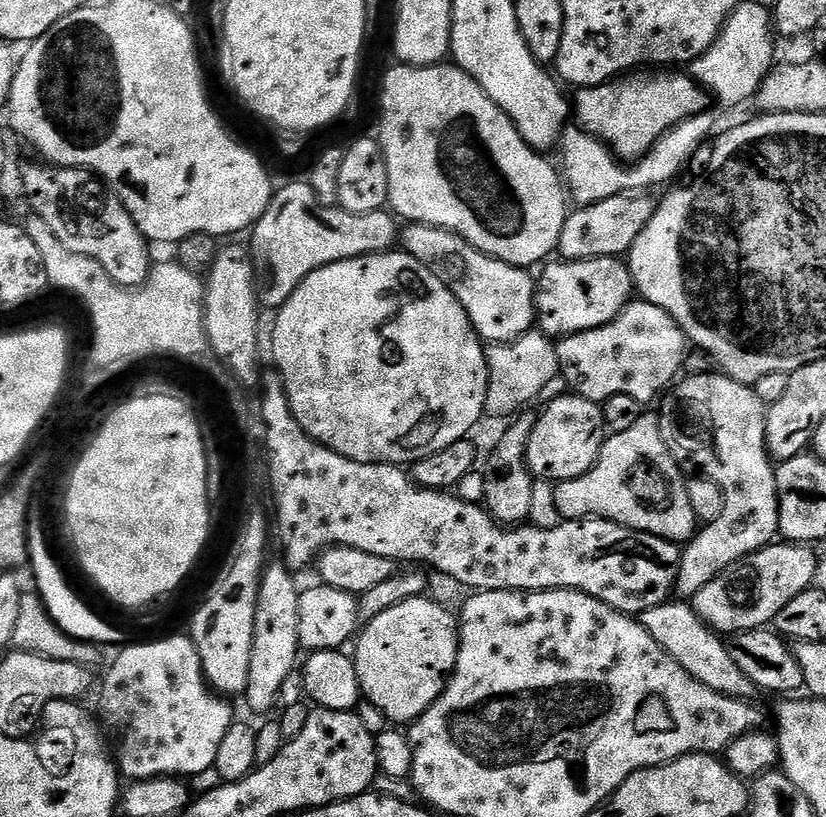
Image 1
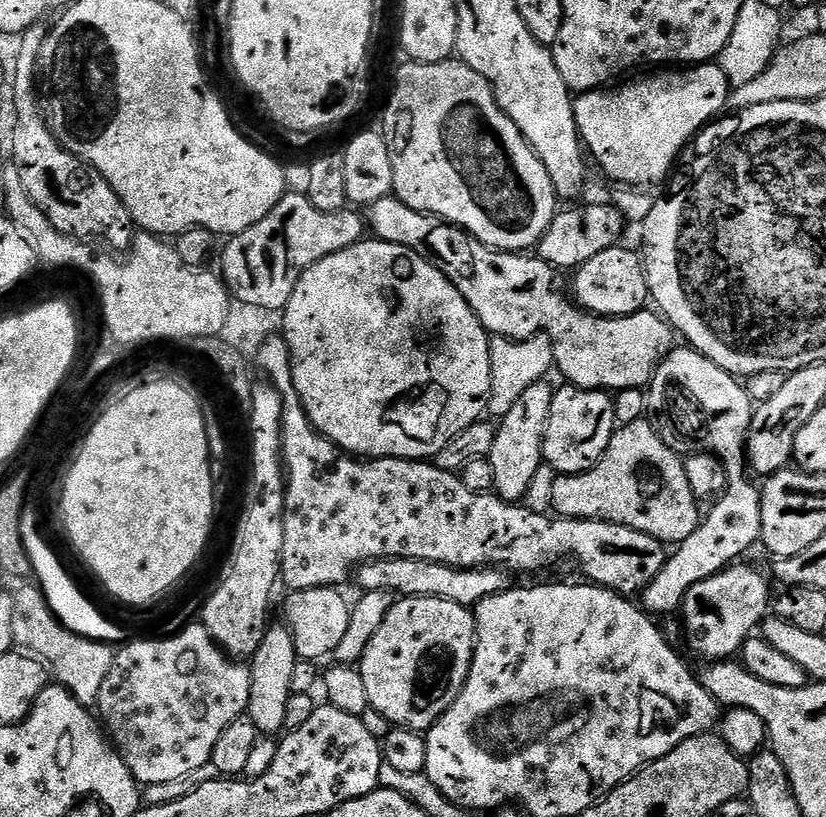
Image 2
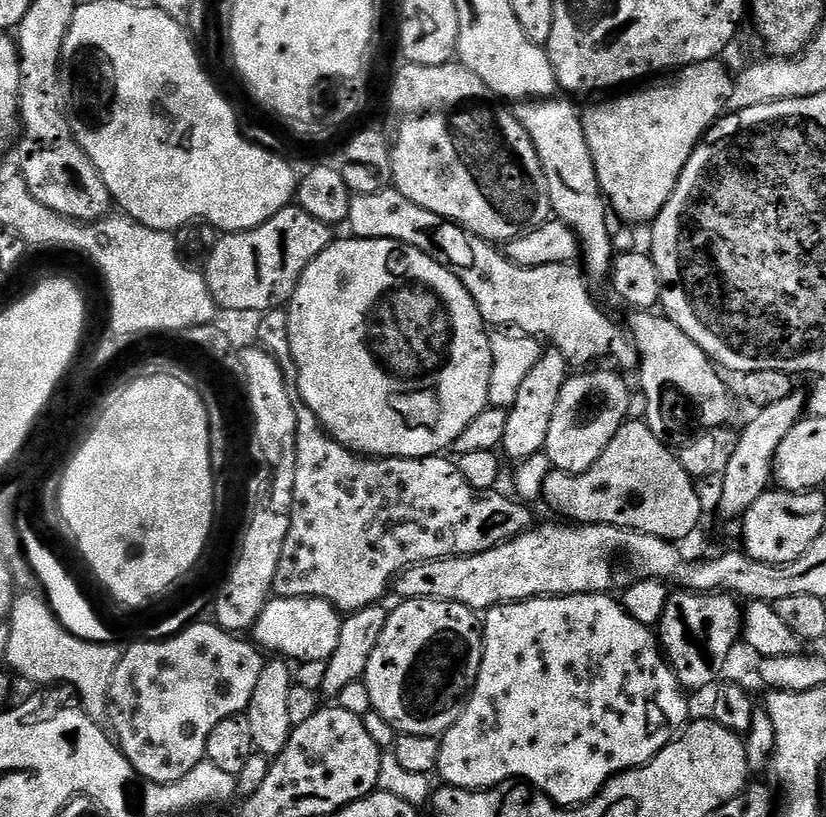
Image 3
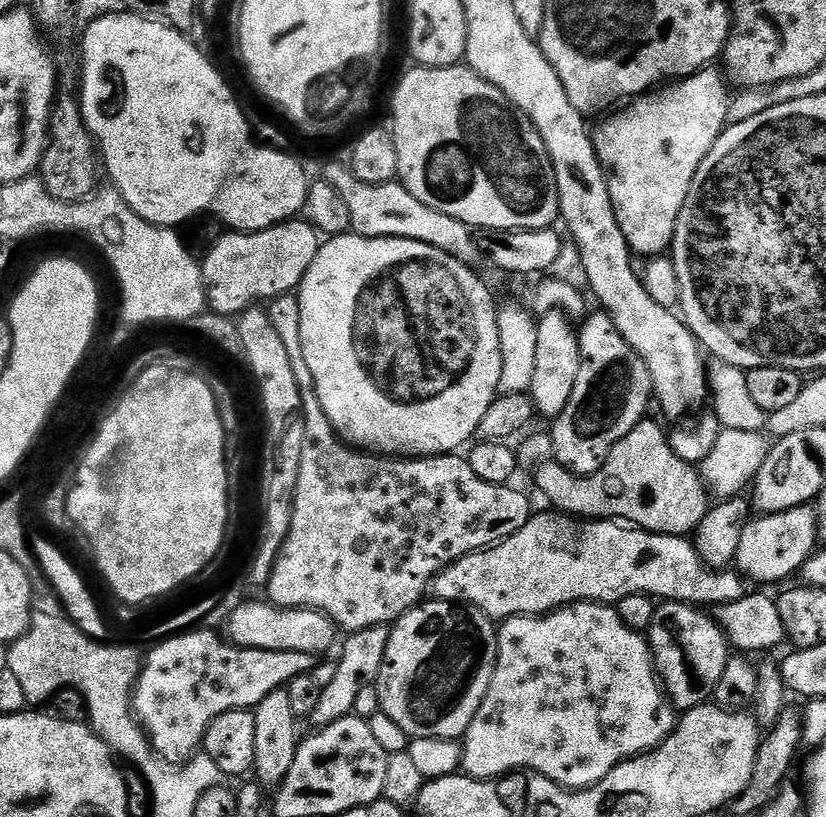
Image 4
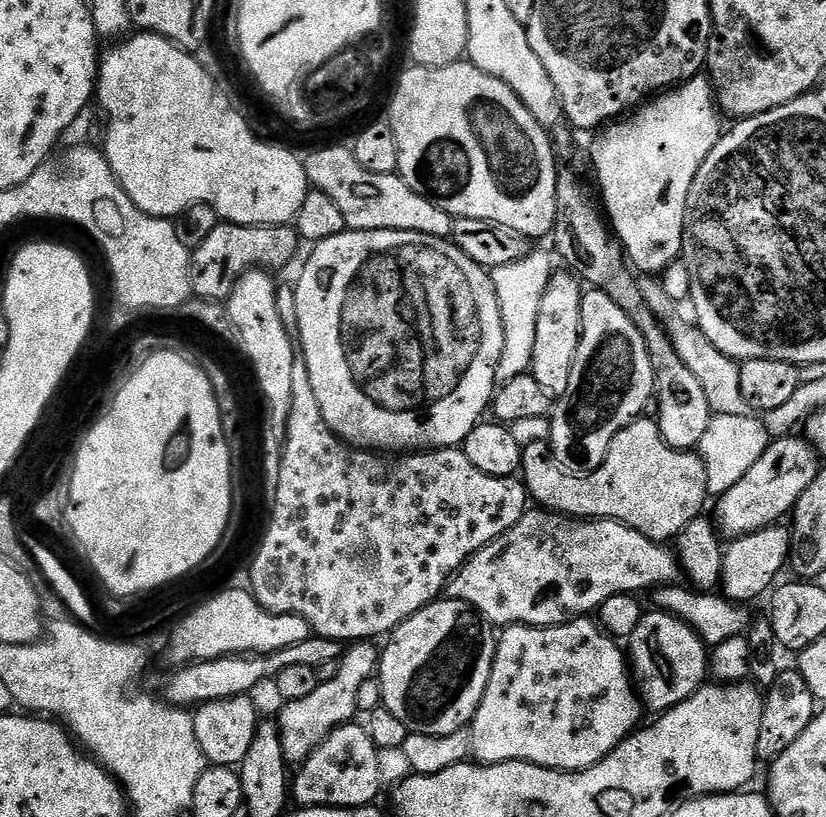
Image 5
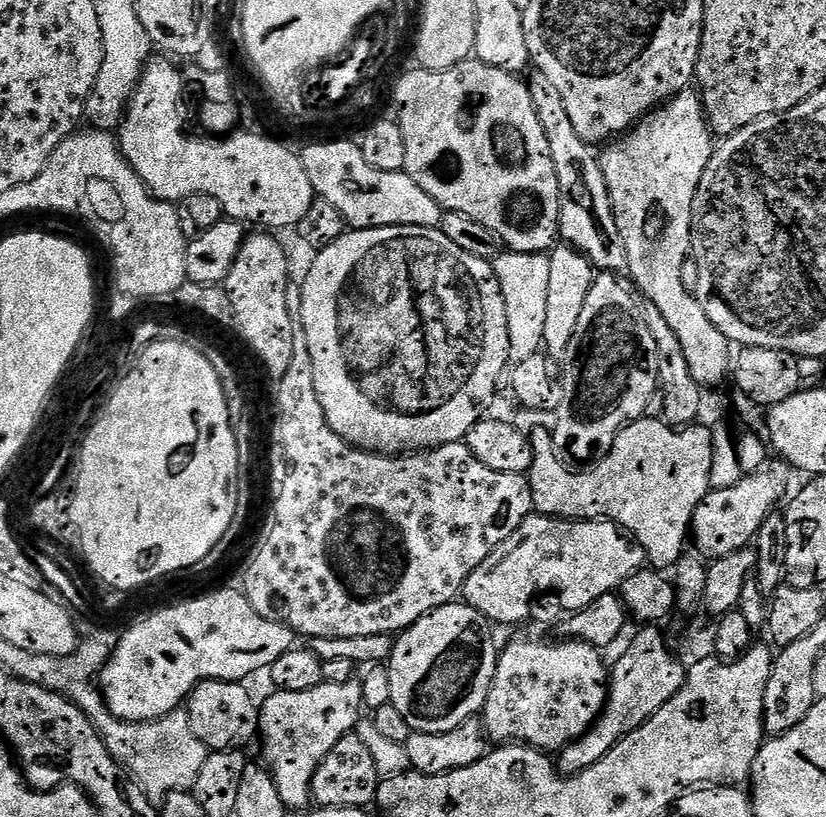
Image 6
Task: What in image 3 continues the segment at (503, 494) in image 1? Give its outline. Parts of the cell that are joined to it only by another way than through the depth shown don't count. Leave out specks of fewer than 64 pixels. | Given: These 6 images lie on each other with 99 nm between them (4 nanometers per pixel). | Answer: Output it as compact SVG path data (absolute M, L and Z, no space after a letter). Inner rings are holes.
M549 347L541 351L538 362L534 362L534 370L526 374L526 382L518 386L518 398L514 398L512 407L508 409L506 434L502 445L505 457L508 455L512 462L519 462L530 458L530 454L544 451L546 434L550 434L550 418L554 418L554 406L558 406L562 386L568 380L569 375L568 359L558 349Z

